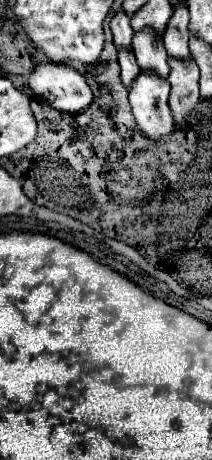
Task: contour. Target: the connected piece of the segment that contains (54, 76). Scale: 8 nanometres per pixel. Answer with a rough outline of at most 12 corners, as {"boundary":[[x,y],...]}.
{"boundary":[[39,64],[29,88],[49,106],[81,114],[93,102],[85,78]]}

